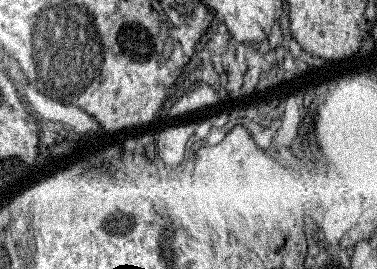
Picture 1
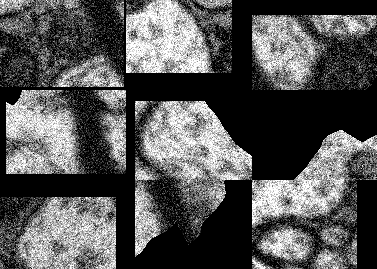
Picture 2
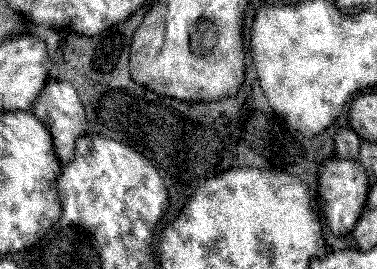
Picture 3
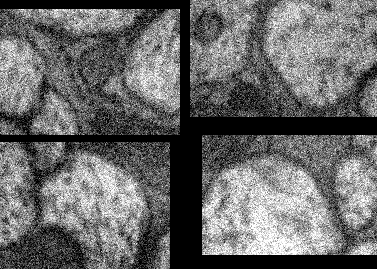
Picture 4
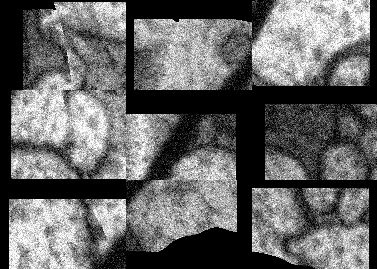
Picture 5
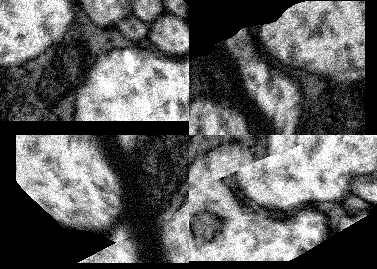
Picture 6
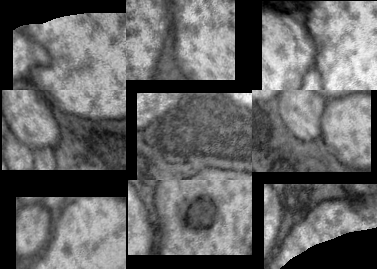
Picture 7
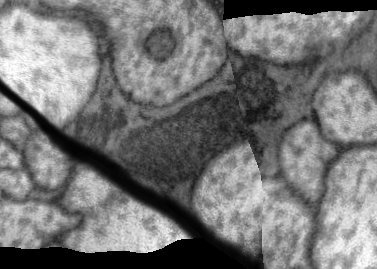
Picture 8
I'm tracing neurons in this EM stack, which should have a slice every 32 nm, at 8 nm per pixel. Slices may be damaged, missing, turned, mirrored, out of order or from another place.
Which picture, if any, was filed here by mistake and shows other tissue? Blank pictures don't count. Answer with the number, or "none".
1

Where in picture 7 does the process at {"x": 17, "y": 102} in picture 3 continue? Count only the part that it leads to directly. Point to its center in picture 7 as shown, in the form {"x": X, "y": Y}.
{"x": 351, "y": 127}

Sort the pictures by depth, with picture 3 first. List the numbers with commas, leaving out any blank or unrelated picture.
3, 6, 7, 2, 8, 5, 4

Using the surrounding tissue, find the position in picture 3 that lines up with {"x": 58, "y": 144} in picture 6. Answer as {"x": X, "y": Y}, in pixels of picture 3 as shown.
{"x": 16, "y": 193}

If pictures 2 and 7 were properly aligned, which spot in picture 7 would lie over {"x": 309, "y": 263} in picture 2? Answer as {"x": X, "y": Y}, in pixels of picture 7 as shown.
{"x": 23, "y": 204}

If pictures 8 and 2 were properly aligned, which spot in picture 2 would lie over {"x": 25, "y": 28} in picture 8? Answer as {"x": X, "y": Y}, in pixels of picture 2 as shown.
{"x": 139, "y": 29}

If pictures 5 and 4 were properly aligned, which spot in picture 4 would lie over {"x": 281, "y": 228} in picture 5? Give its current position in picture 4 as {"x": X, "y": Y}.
{"x": 320, "y": 244}

